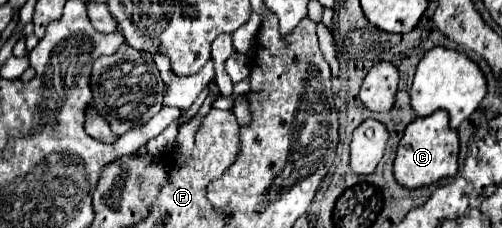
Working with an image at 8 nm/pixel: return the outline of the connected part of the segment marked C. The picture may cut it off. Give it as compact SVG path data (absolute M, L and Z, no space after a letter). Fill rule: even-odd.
M437 110L431 116L415 118L407 126L399 142L397 158L393 164L395 178L405 188L421 188L431 182L437 182L439 178L457 174L457 168L459 168L457 160L459 160L459 136L449 126L449 114L445 114L445 110Z

